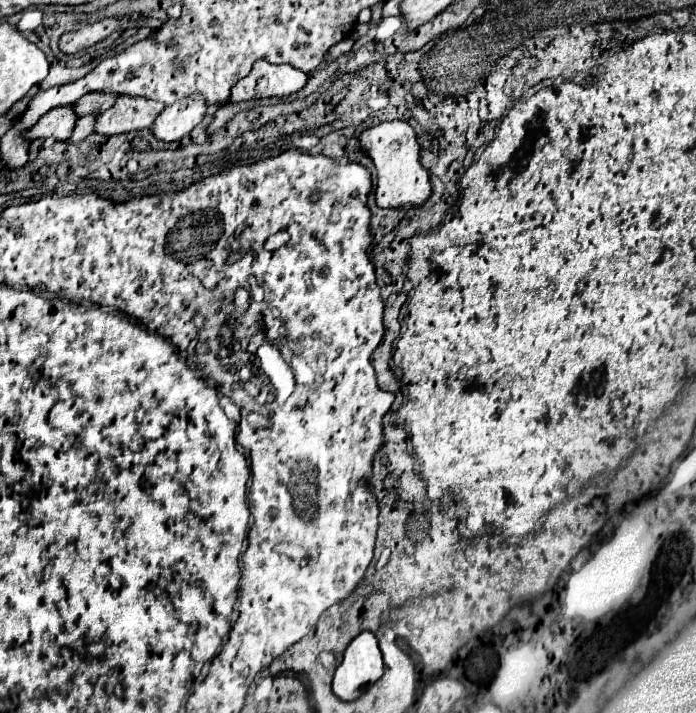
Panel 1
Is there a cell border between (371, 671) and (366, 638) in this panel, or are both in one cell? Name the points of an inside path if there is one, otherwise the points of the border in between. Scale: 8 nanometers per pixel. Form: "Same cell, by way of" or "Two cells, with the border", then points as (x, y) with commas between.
Same cell, by way of (364, 655)

